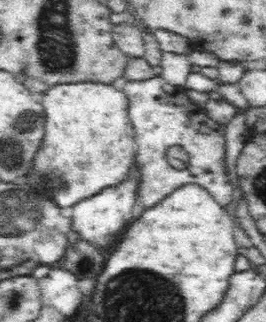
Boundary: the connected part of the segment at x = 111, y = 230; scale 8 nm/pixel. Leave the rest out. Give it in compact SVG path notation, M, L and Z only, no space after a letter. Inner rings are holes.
M135 165L135 177L125 184L118 184L116 188L106 188L97 196L89 197L70 208L71 228L78 233L80 239L88 241L90 245L98 247L103 254L108 254L116 247L118 240L124 236L125 229L134 220L134 205L136 205L136 191L138 189L137 167Z

